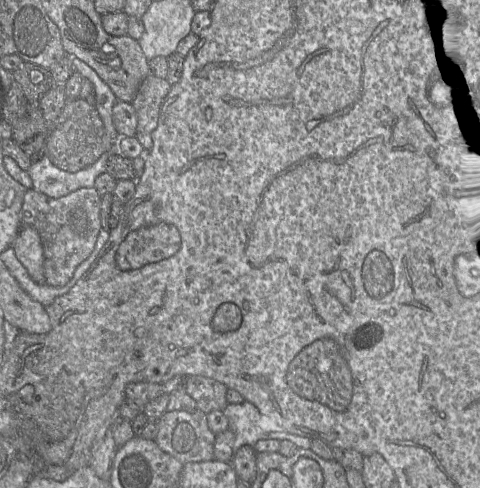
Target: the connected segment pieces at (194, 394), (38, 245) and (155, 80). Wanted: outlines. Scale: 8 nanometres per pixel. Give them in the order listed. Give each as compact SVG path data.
M201 375L186 376L185 391L197 404L197 409L208 414L214 410L224 411L228 404L227 387L212 378Z
M21 226L11 246L30 278L38 284L46 284L43 247L38 232L33 227Z
M149 74L131 103L137 115L135 137L144 151L150 151L153 147L152 133L157 127L160 108L170 88L171 84L167 79Z

